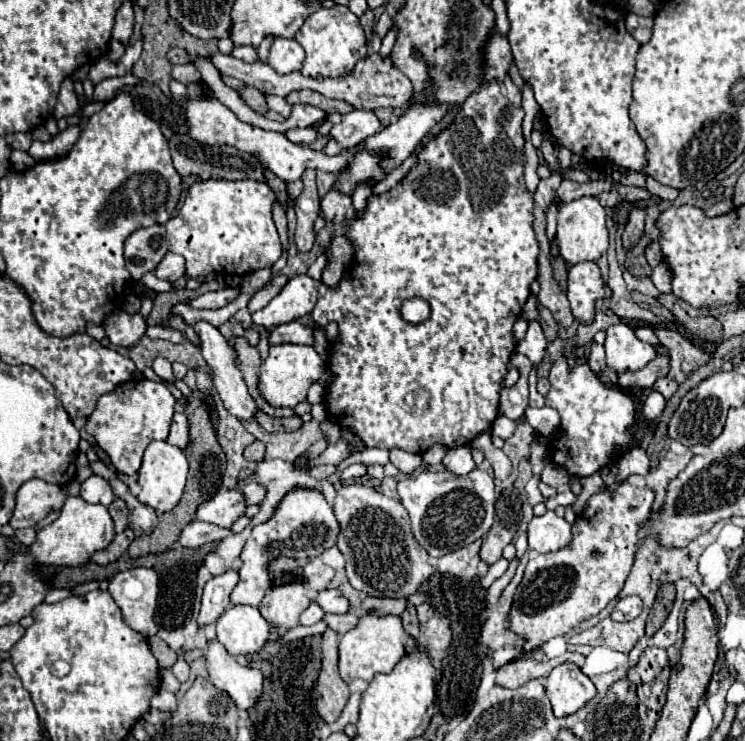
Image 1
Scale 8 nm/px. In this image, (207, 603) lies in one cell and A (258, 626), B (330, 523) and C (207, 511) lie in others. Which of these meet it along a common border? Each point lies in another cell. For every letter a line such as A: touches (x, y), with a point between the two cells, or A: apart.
A: touches (222, 613)
B: touches (233, 587)
C: apart

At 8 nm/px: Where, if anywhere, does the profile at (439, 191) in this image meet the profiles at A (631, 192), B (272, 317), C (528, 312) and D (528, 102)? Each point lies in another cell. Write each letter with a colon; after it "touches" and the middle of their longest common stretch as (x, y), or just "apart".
A: apart
B: touches (316, 298)
C: touches (523, 305)
D: touches (523, 116)

